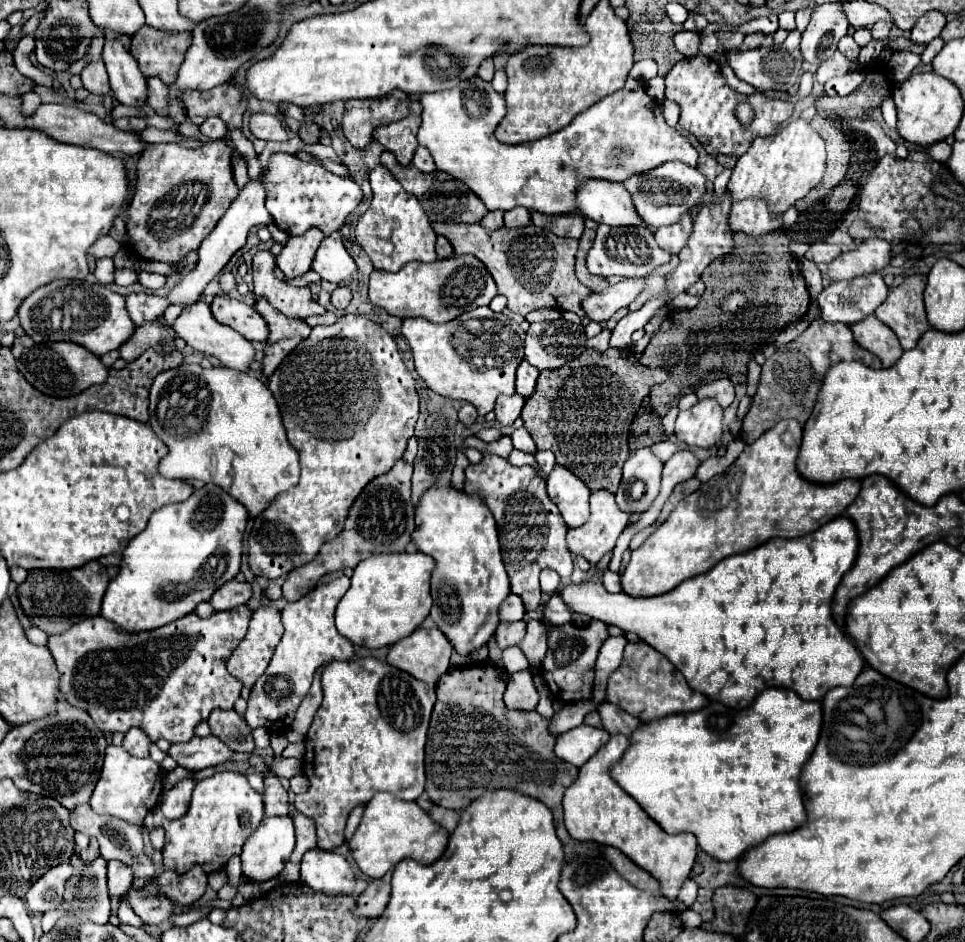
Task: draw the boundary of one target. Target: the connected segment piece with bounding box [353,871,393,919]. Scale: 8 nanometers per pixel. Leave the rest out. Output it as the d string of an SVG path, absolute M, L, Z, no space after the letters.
M389 871L381 879L371 881L367 889L359 895L359 899L355 901L355 911L353 911L357 917L375 919L385 911L391 897L391 873L393 871Z

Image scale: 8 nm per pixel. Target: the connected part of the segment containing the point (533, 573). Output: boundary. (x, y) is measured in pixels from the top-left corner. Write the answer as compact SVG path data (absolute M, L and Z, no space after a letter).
M485 453L483 461L469 465L465 469L467 493L479 493L491 507L499 529L501 555L511 581L511 593L519 595L527 611L535 611L541 603L539 573L543 569L553 569L559 575L573 573L573 555L565 545L565 535L569 527L565 525L557 505L549 499L545 489L545 479L537 475L531 465L513 467L507 459Z

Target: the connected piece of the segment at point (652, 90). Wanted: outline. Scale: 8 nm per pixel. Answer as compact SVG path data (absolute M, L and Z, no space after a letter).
M653 77L653 79L647 83L647 93L649 93L651 99L655 99L657 103L661 103L661 101L665 99L663 91L665 91L665 81L663 81L663 77Z

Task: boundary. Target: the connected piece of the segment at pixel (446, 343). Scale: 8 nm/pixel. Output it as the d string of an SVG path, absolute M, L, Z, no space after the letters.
M477 307L443 325L429 323L427 319L403 319L403 337L407 339L413 351L417 373L427 383L427 387L437 391L439 395L451 399L463 399L475 405L479 415L487 415L489 411L493 411L495 399L499 395L515 393L515 371L523 361L525 331L517 321L513 321L505 313L495 313L489 307Z

